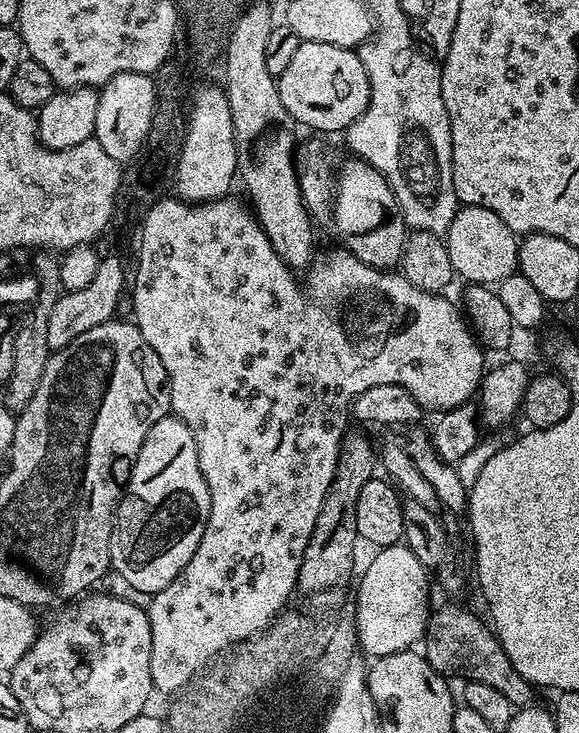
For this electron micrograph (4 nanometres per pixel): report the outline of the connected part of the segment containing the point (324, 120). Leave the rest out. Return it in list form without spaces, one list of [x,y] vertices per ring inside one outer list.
[[[302,40],[290,66],[278,78],[282,106],[297,125],[313,128],[313,133],[343,133],[366,110],[370,102],[370,82],[359,55],[351,48],[330,46],[326,42]]]

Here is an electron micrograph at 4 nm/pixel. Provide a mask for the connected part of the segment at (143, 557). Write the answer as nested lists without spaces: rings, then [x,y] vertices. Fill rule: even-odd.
[[[166,415],[146,434],[132,477],[120,497],[108,547],[111,571],[122,574],[137,590],[155,594],[170,586],[186,562],[194,558],[209,518],[210,490],[198,466],[194,434],[179,416]]]

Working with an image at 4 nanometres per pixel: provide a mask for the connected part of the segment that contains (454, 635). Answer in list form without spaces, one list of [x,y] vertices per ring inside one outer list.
[[[460,606],[437,608],[429,615],[426,633],[422,640],[424,655],[430,666],[440,675],[458,674],[465,679],[484,682],[506,694],[515,709],[531,707],[534,703],[535,687],[513,670],[513,663],[502,649],[495,631],[472,612]]]

